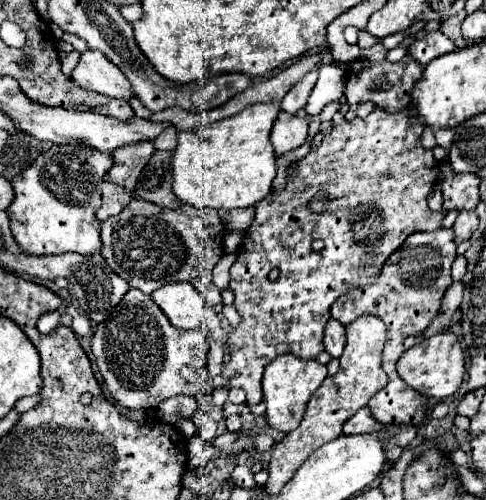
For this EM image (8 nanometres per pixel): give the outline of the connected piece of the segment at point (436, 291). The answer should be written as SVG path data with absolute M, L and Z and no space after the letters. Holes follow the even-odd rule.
M453 229L413 233L389 257L387 265L383 267L381 275L377 277L377 283L373 283L369 287L363 287L363 289L357 289L357 291L349 291L339 301L335 301L333 307L331 307L331 317L341 321L343 325L353 323L353 319L357 319L361 315L377 315L387 325L389 339L387 339L387 345L383 349L383 371L389 375L389 383L387 383L385 389L393 389L389 393L395 395L395 399L403 403L403 407L401 407L403 413L401 411L397 411L397 413L399 413L399 417L407 415L407 419L389 421L389 415L393 415L393 403L391 403L389 409L387 409L387 405L383 405L383 389L381 389L369 401L369 409L371 409L373 417L377 421L381 421L381 423L417 425L417 423L423 423L425 417L427 417L427 397L413 391L409 385L403 383L403 379L397 375L396 363L397 359L401 357L401 353L403 353L405 337L423 333L427 329L427 325L431 323L431 319L437 315L437 311L441 307L441 299L443 299L445 291L449 289L449 285L453 283L451 281L451 263L453 263L453 259L455 259ZM385 409L387 409L387 415L385 415Z

